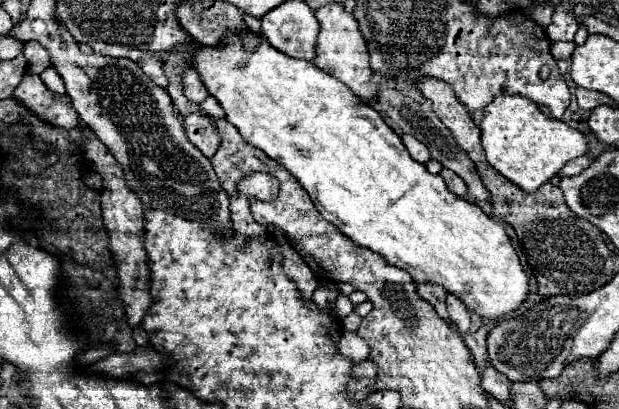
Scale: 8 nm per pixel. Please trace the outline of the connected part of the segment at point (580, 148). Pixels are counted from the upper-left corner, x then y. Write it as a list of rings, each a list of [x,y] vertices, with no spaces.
[[[499,96],[483,112],[481,140],[487,162],[523,192],[537,192],[573,158],[587,152],[587,138],[567,122],[545,116],[535,102],[523,96]]]

